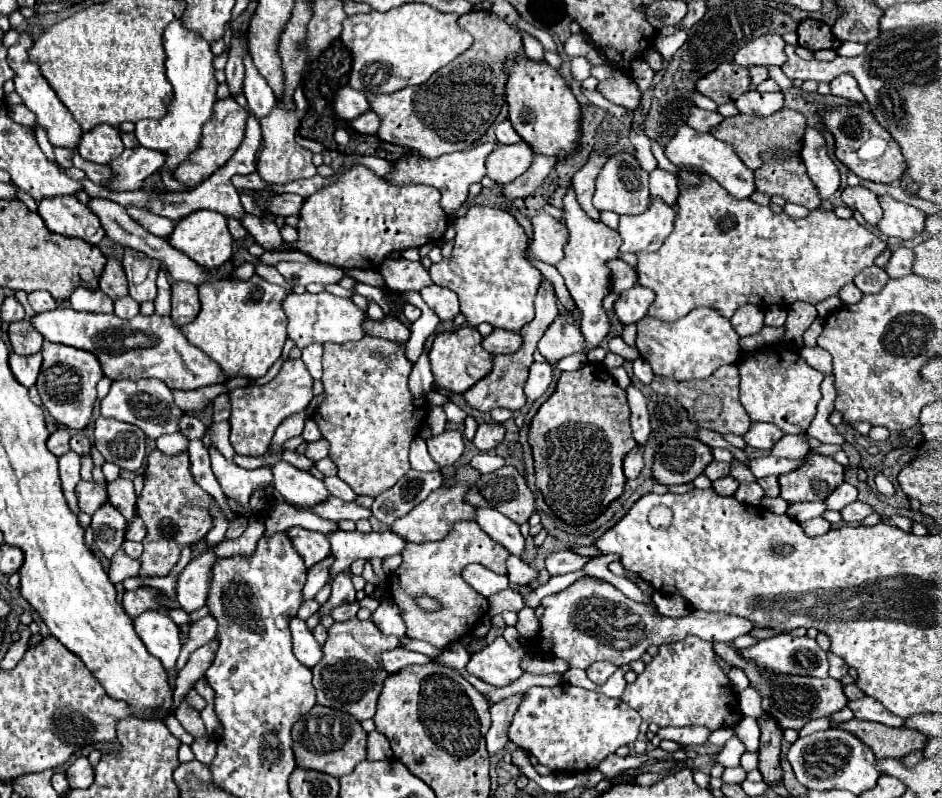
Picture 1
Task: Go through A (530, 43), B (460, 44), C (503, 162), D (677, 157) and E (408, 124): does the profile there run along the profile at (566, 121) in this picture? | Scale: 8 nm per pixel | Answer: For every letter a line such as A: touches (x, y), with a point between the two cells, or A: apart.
A: touches (532, 59)
B: apart
C: touches (528, 146)
D: apart
E: touches (507, 75)

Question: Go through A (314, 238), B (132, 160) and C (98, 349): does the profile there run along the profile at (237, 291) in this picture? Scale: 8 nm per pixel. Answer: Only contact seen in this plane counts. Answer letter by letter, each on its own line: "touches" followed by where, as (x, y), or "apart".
A: apart
B: apart
C: touches (204, 353)

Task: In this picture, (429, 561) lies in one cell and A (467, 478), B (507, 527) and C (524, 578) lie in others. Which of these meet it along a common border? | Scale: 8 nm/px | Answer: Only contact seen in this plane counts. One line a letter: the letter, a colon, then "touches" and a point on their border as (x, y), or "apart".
A: touches (444, 537)
B: touches (491, 537)
C: touches (506, 564)

